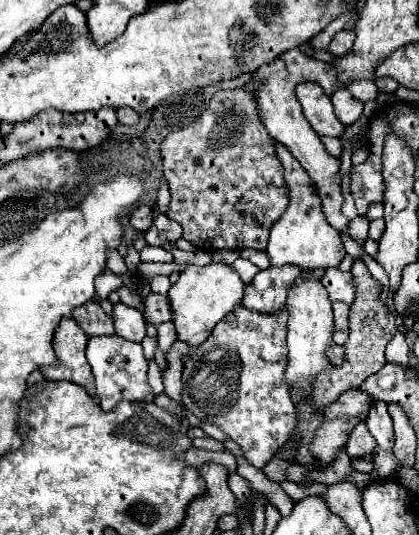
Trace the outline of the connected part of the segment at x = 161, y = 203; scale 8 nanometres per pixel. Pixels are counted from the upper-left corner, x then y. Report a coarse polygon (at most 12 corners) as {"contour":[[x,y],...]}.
{"contour":[[168,185],[158,191],[156,207],[160,213],[168,213],[170,191]]}

